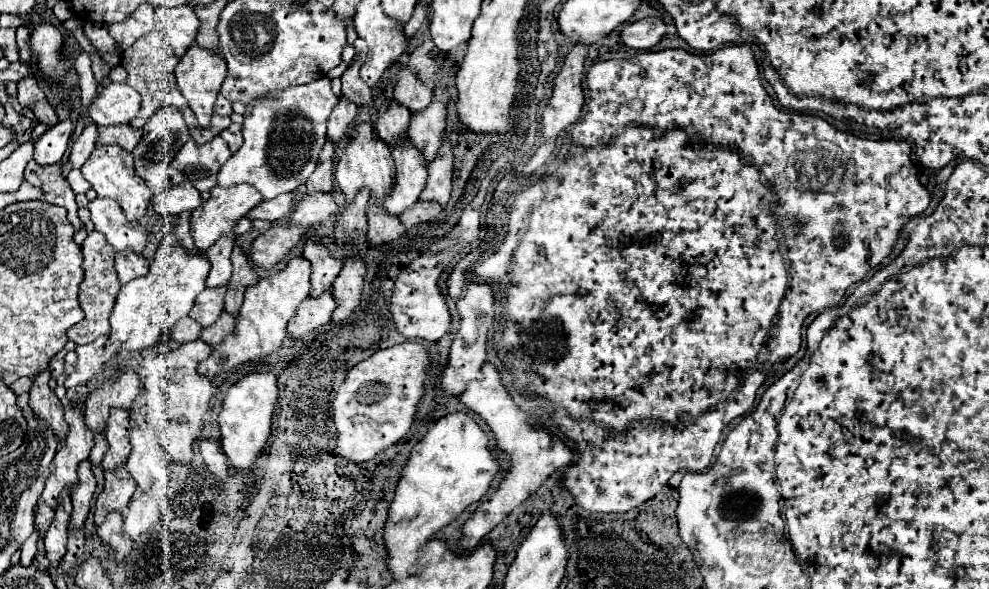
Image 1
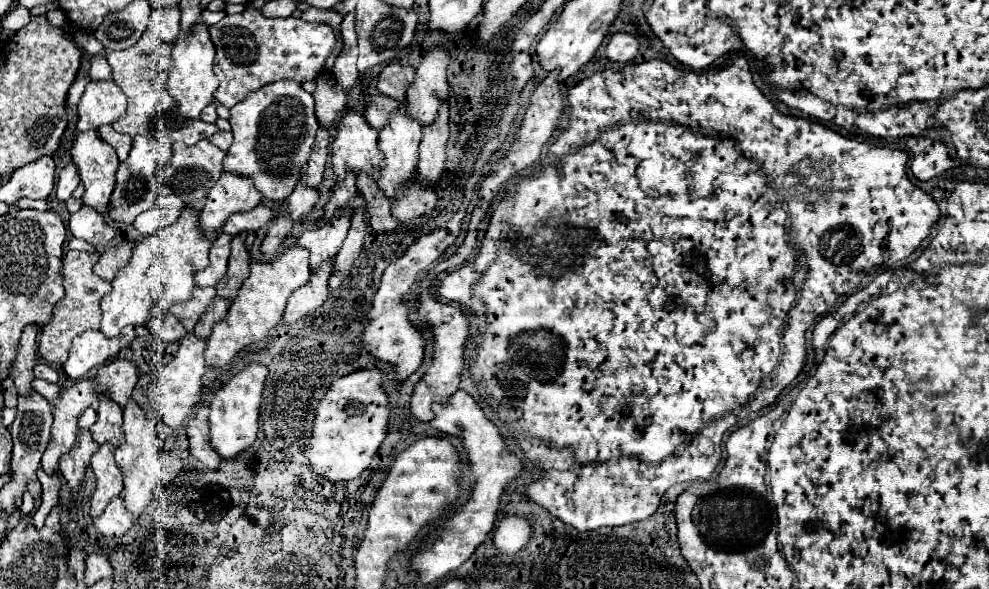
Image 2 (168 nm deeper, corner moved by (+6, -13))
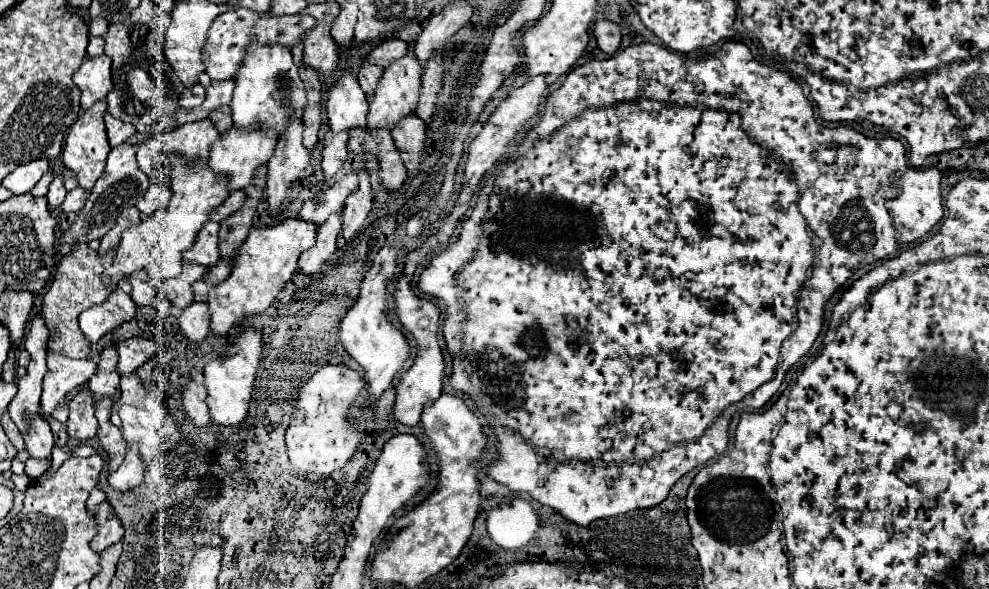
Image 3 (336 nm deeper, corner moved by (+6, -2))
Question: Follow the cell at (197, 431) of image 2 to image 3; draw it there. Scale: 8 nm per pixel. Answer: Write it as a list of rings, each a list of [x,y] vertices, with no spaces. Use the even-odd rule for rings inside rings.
[[[188,380],[184,384],[182,404],[196,426],[208,426],[210,424],[210,414],[208,414],[208,406],[206,406],[206,388],[200,382]]]

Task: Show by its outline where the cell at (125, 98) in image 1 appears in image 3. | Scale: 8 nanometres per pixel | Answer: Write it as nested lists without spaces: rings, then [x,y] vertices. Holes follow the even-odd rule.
[[[106,54],[84,58],[80,68],[74,72],[74,82],[82,90],[82,110],[88,110],[96,100],[106,98],[112,88],[110,62]]]

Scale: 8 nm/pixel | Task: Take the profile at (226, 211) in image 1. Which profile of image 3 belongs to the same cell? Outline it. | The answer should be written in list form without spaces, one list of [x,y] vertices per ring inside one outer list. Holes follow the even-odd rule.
[[[232,126],[232,128],[228,128],[228,132],[222,132],[218,136],[216,144],[212,144],[212,152],[210,152],[210,160],[208,160],[212,170],[228,176],[230,190],[242,190],[242,188],[250,186],[254,170],[272,158],[272,152],[276,146],[276,136],[272,136],[272,132],[256,132],[256,130],[238,132],[238,130],[240,128]]]

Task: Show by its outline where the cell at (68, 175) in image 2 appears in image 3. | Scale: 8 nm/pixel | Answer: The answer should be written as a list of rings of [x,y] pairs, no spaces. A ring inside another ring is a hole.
[[[56,176],[54,178],[54,182],[50,184],[50,192],[48,192],[48,208],[50,210],[56,210],[56,208],[60,208],[60,204],[64,202],[64,198],[66,198],[66,188],[64,188],[64,184],[62,184],[62,180]]]

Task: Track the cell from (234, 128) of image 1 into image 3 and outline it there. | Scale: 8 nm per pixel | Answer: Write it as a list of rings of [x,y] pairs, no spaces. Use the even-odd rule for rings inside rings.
[[[222,106],[222,108],[214,110],[214,112],[210,112],[210,116],[208,116],[208,118],[212,120],[212,124],[216,126],[216,130],[218,130],[218,132],[228,130],[228,128],[230,128],[230,124],[232,124],[232,118],[230,118],[230,106]]]

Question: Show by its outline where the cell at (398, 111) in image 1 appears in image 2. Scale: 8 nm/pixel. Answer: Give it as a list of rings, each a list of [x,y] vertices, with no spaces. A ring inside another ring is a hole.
[[[378,95],[378,97],[368,105],[364,117],[366,117],[366,121],[368,121],[374,129],[380,129],[380,127],[384,127],[384,125],[388,123],[390,115],[392,115],[396,109],[398,109],[398,101],[388,99],[388,97],[384,97],[384,95]]]

